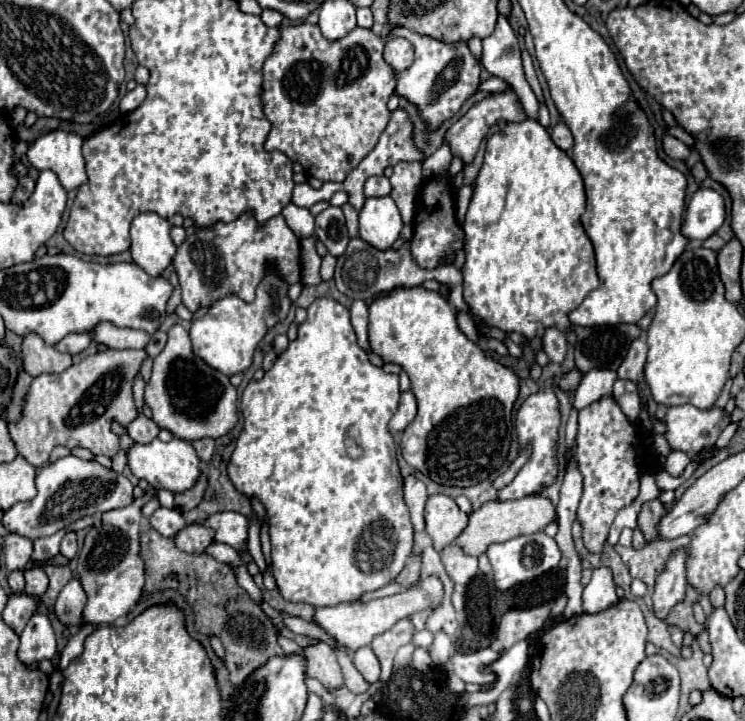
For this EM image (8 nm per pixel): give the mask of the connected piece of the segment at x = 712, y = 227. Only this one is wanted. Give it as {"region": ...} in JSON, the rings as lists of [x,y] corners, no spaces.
{"region":[[[697,189],[689,201],[685,219],[681,223],[681,235],[689,241],[705,241],[725,221],[723,197],[713,189]]]}

